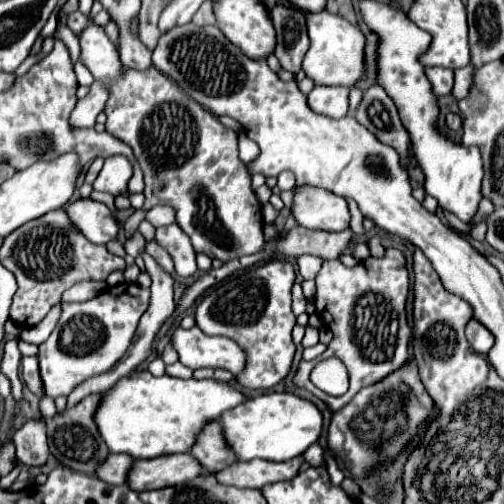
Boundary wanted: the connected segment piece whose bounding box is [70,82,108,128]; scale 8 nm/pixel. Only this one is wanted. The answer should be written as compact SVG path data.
M92 84L86 98L78 100L70 120L72 128L92 128L96 124L96 116L104 110L104 104L108 102L108 88L104 84Z

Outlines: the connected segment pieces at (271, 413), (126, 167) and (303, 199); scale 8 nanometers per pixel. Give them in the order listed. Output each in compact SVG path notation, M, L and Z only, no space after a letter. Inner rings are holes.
M268 392L248 402L226 410L220 418L226 442L232 446L240 460L272 460L286 462L294 456L302 456L312 444L316 444L322 436L322 414L320 410L300 396L290 392Z
M124 156L106 158L106 162L94 182L94 190L110 192L112 196L118 196L126 190L130 176L132 176L132 166Z
M306 188L294 194L292 214L306 228L342 232L350 226L350 210L344 198L322 188Z

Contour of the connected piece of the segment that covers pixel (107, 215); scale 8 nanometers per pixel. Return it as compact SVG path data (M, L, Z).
M84 198L72 202L66 212L72 224L78 226L80 232L84 232L84 236L94 244L108 244L118 238L118 222L106 204Z

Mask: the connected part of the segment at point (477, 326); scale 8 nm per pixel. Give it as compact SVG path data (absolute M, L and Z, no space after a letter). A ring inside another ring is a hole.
M474 318L466 324L466 340L480 354L486 354L492 348L492 344L494 344L494 336Z

